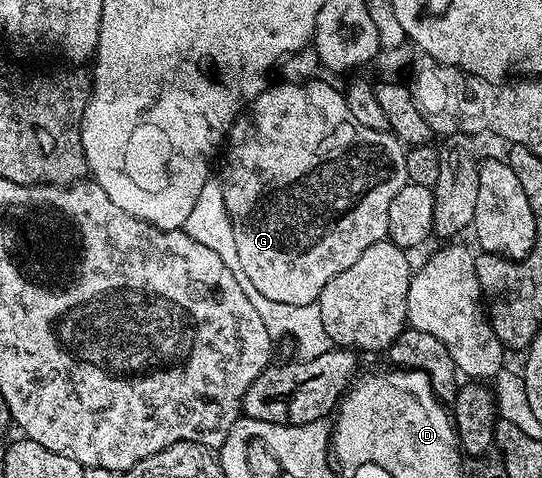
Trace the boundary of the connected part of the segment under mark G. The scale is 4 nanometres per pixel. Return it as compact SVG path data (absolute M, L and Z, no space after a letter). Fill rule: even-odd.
M324 78L306 79L299 83L281 82L274 82L266 87L234 121L227 136L227 146L224 148L225 168L219 172L219 178L223 189L223 202L227 205L227 213L231 217L231 229L235 229L235 246L239 249L239 261L251 285L255 285L255 289L259 289L259 293L263 293L263 297L270 301L279 301L283 305L313 307L323 293L323 285L327 285L331 277L339 277L343 269L351 269L351 265L359 261L365 250L371 249L371 245L382 242L388 236L387 209L391 209L395 193L399 193L399 189L403 189L403 185L409 182L405 164L406 148L392 131L367 129L367 125L355 121L351 109L347 109L344 94L338 88L336 91L331 84L325 83Z

